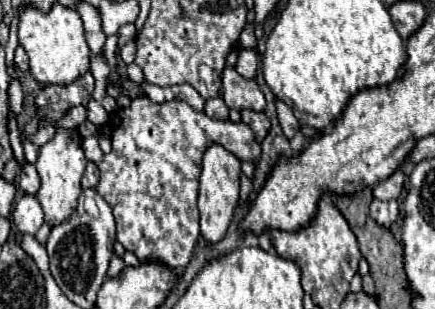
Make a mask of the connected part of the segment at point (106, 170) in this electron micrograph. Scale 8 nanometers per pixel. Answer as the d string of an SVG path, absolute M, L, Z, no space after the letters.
M146 95L132 101L124 111L118 109L112 121L112 151L100 161L98 195L112 207L116 219L116 239L126 251L134 251L140 263L156 261L170 269L184 269L194 253L200 237L198 225L198 179L202 171L202 155L206 147L218 143L234 153L240 161L258 161L262 147L254 137L254 131L246 123L234 123L228 119L212 119L204 111L194 111L188 103L152 103Z

